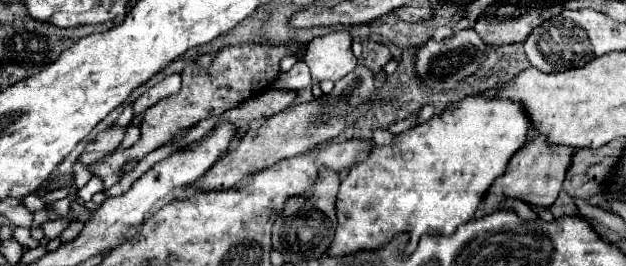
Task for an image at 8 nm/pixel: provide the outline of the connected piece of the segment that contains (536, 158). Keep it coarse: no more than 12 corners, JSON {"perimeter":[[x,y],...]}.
{"perimeter":[[527,141],[485,193],[549,209],[573,149]]}

